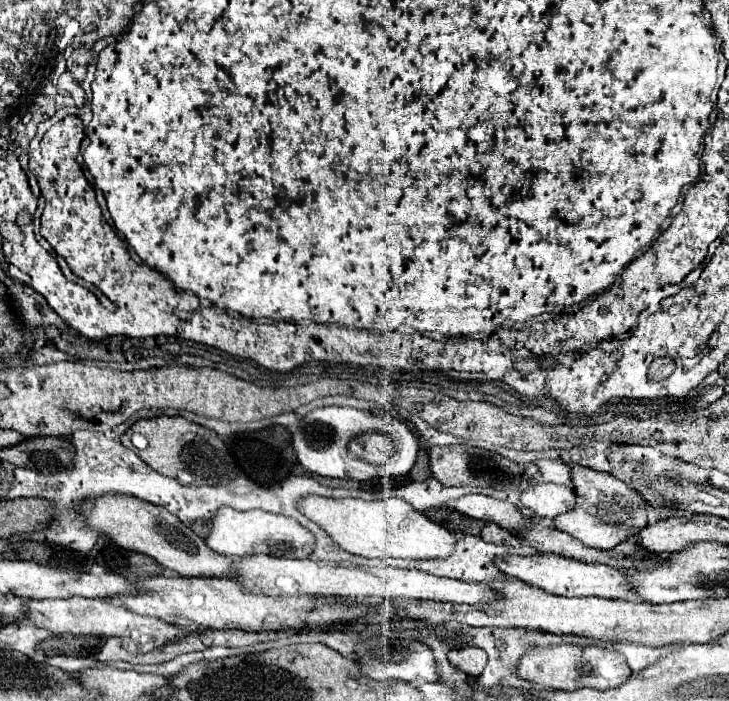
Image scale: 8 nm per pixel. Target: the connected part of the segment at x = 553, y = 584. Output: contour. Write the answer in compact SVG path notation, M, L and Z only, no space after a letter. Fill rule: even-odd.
M537 554L537 556L503 556L495 560L495 566L507 576L515 576L531 586L539 586L551 594L559 596L599 596L609 600L631 600L631 588L623 580L623 570L603 566L603 564L583 564L557 554Z

